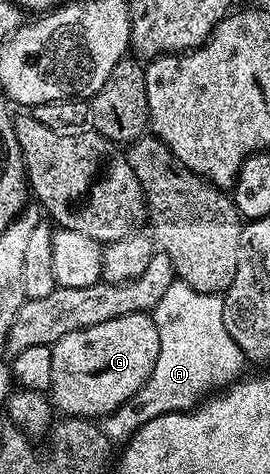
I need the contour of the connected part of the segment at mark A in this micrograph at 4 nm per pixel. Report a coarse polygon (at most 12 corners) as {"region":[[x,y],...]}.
{"region":[[180,280],[151,312],[159,356],[121,440],[246,373],[222,295]]}

